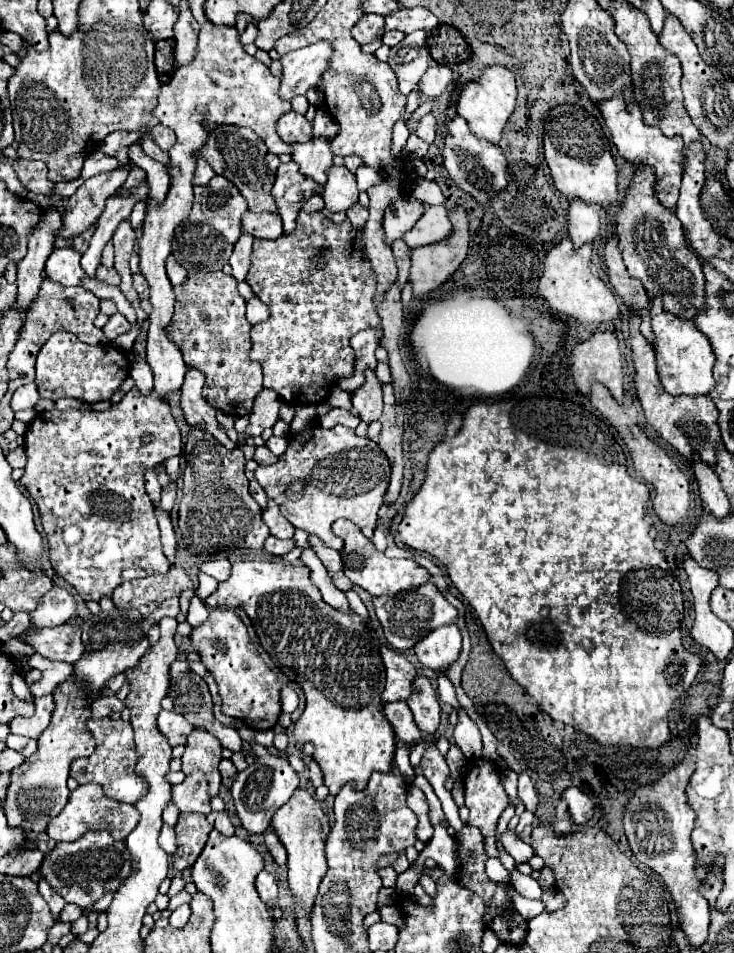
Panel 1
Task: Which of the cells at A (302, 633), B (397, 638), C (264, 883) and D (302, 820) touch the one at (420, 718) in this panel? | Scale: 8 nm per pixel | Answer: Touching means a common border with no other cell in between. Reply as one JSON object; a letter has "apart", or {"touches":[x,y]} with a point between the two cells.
{"A":"apart","B":"apart","C":"apart","D":"apart"}

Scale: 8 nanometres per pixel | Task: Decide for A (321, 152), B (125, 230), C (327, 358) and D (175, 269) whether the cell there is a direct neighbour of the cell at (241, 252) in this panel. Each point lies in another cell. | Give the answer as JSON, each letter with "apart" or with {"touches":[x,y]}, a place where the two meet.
{"A":"apart","B":"apart","C":{"touches":[249,258]},"D":"apart"}

